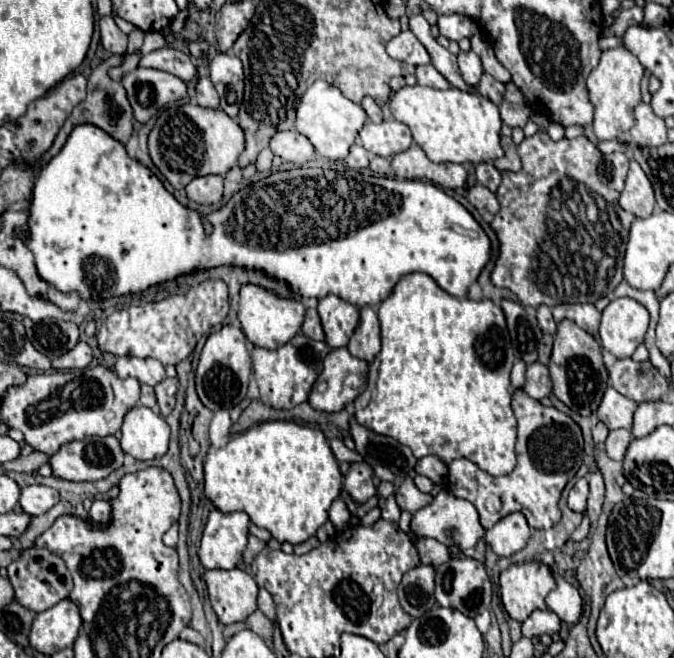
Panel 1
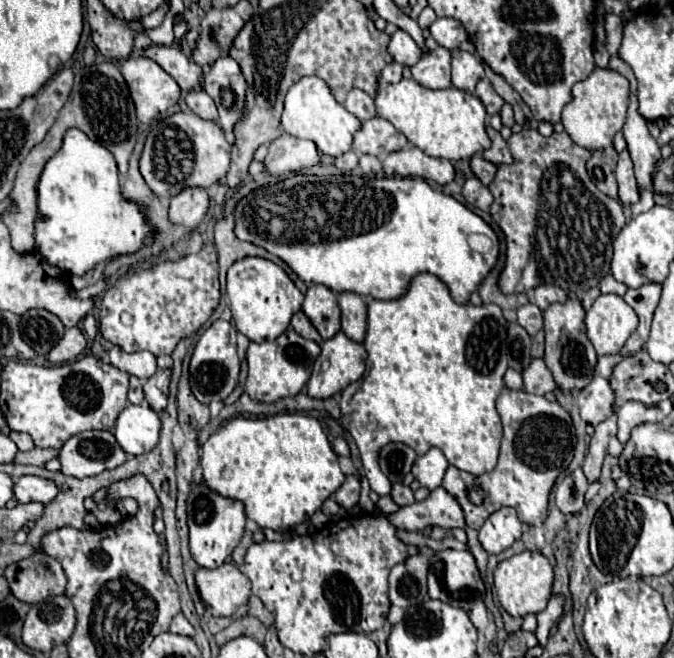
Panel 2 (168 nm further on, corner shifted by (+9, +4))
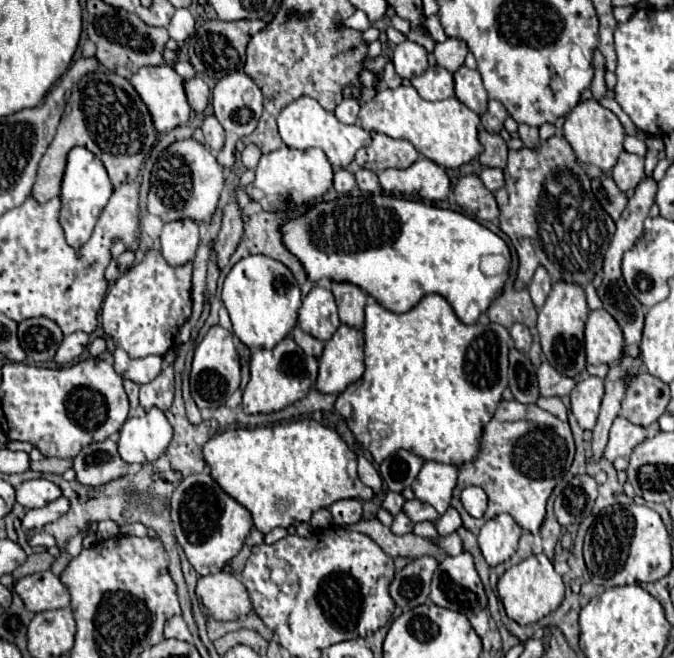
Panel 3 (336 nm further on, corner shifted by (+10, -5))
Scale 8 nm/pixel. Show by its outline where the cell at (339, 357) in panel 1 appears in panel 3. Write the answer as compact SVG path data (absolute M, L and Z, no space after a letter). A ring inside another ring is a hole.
M340 325L324 345L316 389L322 393L342 393L364 373L364 331Z

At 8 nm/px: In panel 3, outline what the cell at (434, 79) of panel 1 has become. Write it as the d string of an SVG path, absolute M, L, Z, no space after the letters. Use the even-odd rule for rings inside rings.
M430 67L426 73L416 75L412 81L418 95L426 101L448 99L454 95L454 79L452 73L442 67Z

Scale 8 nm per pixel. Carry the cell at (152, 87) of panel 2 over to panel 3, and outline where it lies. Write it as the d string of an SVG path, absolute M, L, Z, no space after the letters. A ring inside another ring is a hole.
M160 65L160 67L142 67L132 79L130 79L132 87L140 93L142 101L148 105L154 127L158 133L170 133L174 127L178 125L186 125L188 123L188 115L190 115L190 105L186 101L186 93L184 93L184 79L174 71L172 65Z

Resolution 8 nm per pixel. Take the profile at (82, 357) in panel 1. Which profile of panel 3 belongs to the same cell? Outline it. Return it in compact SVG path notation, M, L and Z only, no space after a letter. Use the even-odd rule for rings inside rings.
M76 331L76 333L72 333L72 335L66 335L64 341L60 343L58 351L56 351L54 361L56 361L58 365L72 363L74 359L78 359L78 357L82 355L82 351L86 349L88 341L90 341L90 337L88 337L88 333L84 333L84 331Z

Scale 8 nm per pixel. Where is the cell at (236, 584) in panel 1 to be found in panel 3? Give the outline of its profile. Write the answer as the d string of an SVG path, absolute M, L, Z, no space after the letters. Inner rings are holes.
M220 571L214 575L200 577L198 585L196 585L196 593L198 593L200 603L204 605L204 613L216 621L234 621L234 619L240 619L252 611L252 603L250 603L246 587L232 573Z

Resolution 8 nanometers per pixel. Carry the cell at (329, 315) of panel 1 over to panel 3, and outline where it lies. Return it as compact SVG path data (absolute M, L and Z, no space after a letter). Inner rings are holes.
M316 285L304 297L302 309L298 309L298 311L302 311L302 323L298 319L298 327L302 327L302 331L310 333L312 337L316 337L320 341L328 341L340 325L334 295L326 287Z

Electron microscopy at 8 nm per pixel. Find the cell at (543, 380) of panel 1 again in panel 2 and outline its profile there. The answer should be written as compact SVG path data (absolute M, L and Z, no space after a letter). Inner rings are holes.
M531 360L531 364L523 370L523 390L529 392L529 394L547 394L547 392L553 392L557 386L555 386L555 380L553 380L553 374L547 370L545 362L543 360Z

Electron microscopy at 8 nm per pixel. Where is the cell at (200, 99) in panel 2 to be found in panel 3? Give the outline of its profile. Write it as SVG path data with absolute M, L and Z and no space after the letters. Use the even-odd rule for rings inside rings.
M208 115L204 117L204 123L202 123L202 131L204 131L204 137L206 137L206 145L212 149L212 151L220 151L224 147L224 129L222 125L218 123L218 119L214 115Z

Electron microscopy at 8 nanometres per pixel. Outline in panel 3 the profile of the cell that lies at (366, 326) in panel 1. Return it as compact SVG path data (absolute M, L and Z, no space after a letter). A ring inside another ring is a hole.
M332 281L330 291L336 297L340 321L352 327L364 325L364 307L366 307L366 293L348 281Z

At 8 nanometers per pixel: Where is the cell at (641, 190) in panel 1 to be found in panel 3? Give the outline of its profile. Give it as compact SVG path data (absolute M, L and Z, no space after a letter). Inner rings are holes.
M622 151L618 163L612 169L612 177L622 191L634 189L644 179L644 157Z

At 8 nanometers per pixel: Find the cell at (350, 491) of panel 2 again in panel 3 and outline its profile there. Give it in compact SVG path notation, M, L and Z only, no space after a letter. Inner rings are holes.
M342 499L328 507L332 513L334 525L352 525L362 519L362 505L356 499Z

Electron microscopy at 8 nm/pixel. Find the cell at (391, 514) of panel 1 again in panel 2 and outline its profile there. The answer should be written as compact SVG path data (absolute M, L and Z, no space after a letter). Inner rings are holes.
M421 272L411 278L401 298L369 302L367 338L363 346L371 360L371 368L349 406L341 406L341 424L351 432L361 450L365 476L373 492L379 496L391 492L391 486L383 486L383 482L373 478L375 450L387 442L403 442L417 450L417 454L425 454L429 448L437 446L453 466L475 476L497 466L503 428L495 410L495 400L505 386L503 374L507 370L507 320L497 304L457 304L437 276Z

